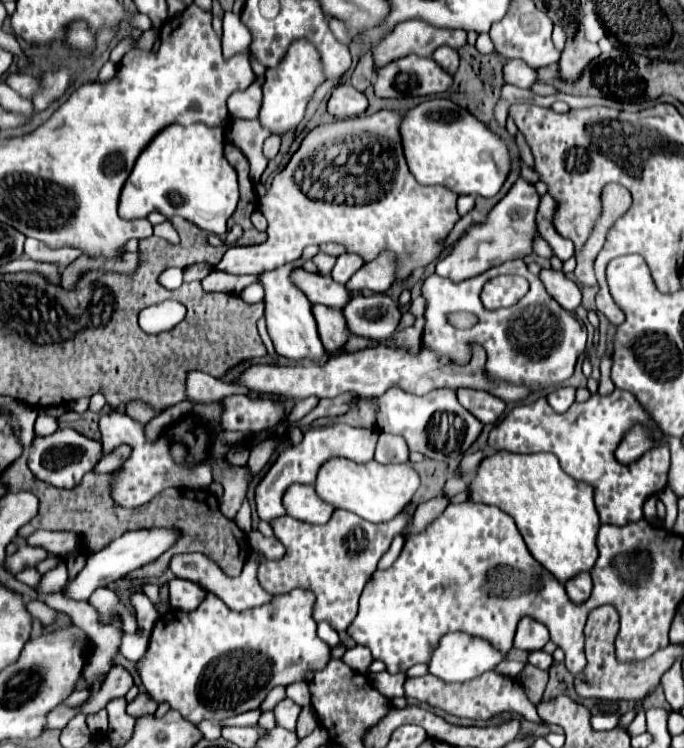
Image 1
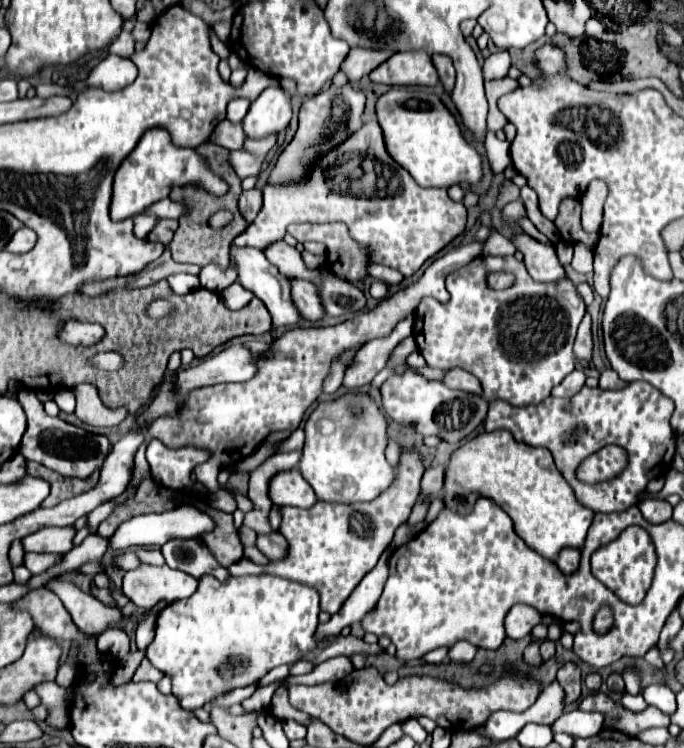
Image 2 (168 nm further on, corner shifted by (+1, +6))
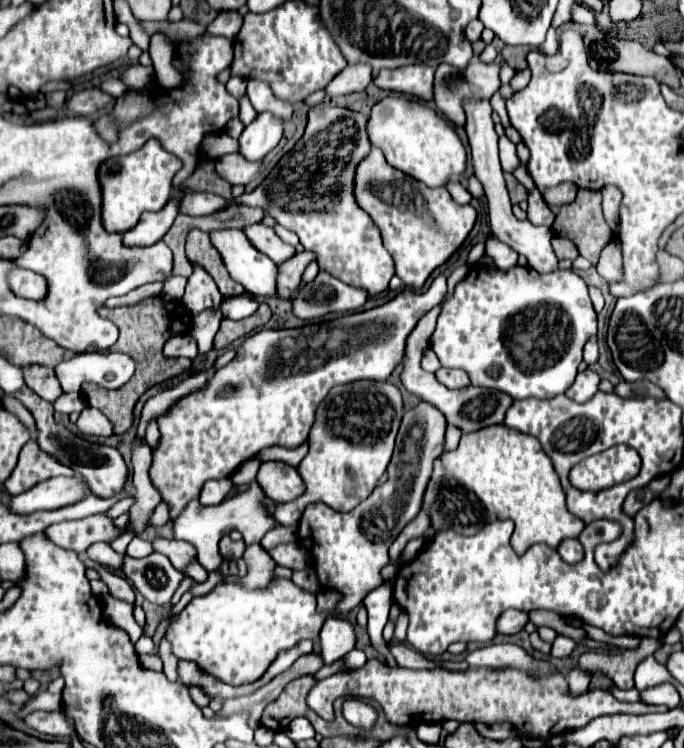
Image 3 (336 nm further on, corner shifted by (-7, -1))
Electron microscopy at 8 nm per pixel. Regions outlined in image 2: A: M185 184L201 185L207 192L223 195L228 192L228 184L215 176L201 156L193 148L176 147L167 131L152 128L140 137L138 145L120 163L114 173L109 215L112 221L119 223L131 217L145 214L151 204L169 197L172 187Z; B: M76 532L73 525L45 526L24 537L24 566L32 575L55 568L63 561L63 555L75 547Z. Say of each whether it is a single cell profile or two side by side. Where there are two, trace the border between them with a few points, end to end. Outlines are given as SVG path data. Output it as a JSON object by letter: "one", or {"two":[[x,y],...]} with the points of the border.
{"A":"one","B":{"two":[[25,552],[59,552],[62,555]]}}

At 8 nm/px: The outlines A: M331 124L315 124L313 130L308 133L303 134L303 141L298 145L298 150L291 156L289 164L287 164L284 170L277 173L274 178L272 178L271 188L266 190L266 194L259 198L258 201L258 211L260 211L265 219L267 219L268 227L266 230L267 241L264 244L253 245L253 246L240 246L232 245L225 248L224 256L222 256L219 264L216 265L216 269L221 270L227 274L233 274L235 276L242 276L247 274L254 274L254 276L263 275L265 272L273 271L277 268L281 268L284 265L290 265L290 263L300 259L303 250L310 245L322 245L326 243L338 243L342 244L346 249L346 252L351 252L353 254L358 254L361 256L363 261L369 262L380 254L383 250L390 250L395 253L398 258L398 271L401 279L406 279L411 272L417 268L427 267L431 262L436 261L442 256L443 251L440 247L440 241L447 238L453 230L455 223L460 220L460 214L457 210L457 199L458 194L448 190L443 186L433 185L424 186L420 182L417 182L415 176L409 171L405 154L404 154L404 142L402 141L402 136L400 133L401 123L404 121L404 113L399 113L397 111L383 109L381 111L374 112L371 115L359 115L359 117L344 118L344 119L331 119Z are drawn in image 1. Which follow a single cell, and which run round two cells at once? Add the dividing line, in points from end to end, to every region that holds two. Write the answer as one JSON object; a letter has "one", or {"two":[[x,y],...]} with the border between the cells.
{"A":"one"}

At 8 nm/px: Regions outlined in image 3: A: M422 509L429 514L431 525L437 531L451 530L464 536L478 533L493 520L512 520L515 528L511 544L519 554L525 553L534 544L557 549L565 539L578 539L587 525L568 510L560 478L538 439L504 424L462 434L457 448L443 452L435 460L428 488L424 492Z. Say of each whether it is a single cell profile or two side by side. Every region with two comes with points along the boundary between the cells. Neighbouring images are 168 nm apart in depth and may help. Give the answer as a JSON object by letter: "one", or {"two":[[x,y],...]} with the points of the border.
{"A":"one"}

